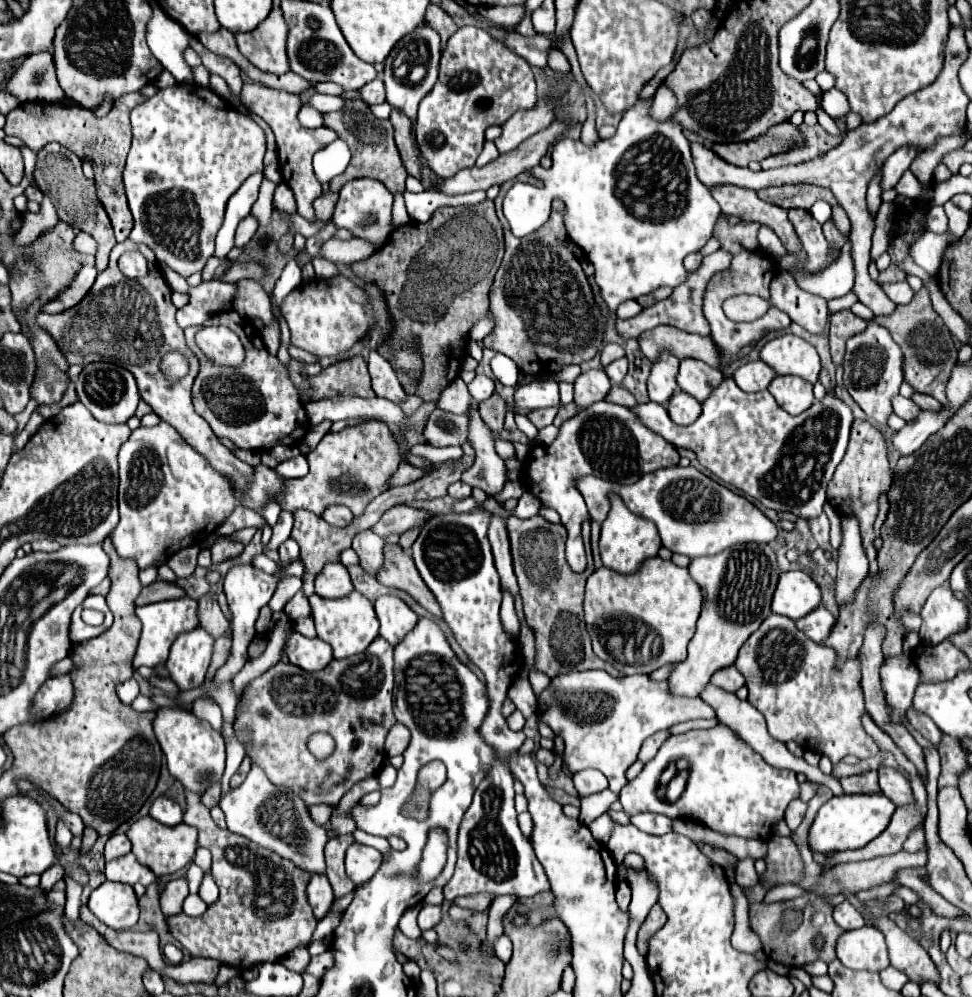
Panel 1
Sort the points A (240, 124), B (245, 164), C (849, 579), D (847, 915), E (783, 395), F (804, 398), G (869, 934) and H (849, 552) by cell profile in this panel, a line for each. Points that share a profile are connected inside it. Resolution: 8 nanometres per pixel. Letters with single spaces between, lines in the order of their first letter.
A B
C H
D
E F
G

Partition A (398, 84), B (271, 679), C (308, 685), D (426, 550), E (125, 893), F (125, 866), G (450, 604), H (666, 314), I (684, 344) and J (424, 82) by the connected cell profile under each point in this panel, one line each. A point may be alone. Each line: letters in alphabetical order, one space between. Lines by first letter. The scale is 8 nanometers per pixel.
A J
B C
D G
E
F
H
I

